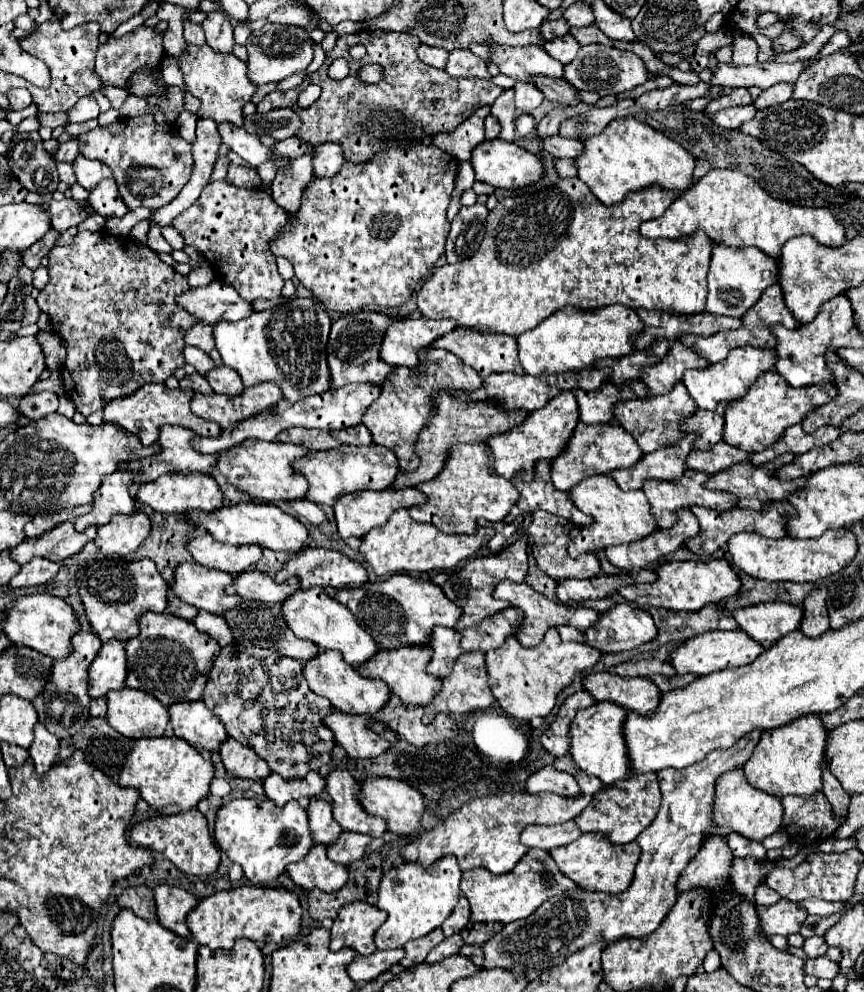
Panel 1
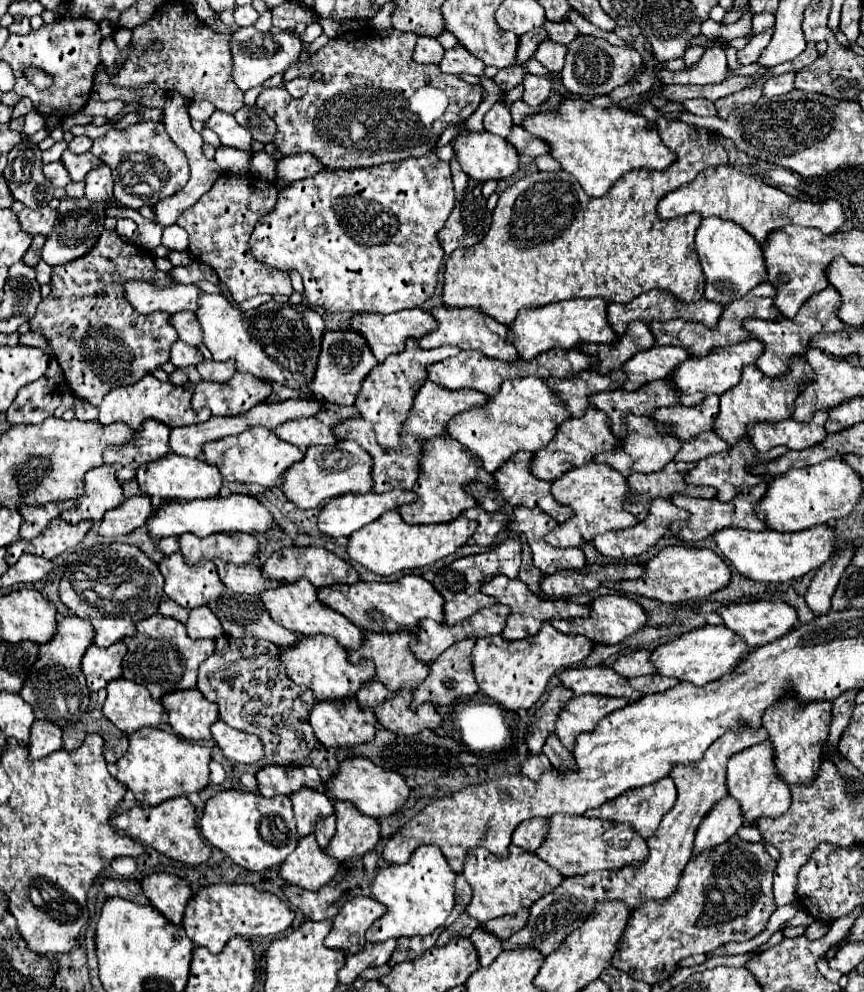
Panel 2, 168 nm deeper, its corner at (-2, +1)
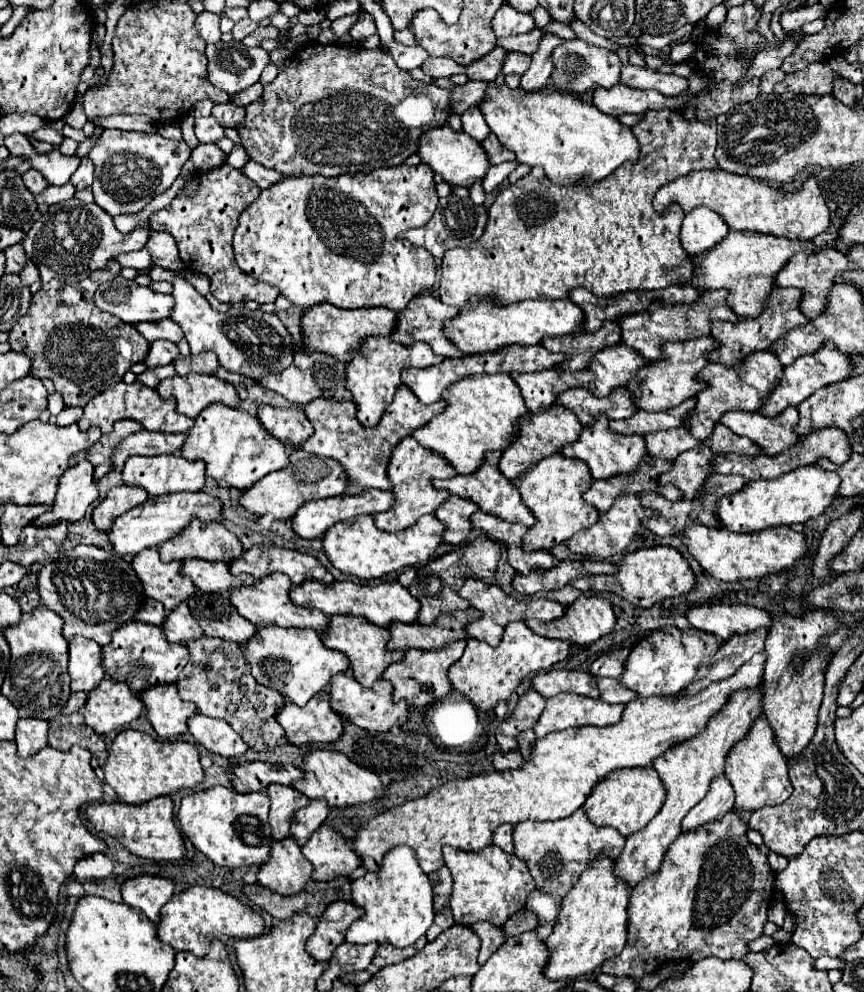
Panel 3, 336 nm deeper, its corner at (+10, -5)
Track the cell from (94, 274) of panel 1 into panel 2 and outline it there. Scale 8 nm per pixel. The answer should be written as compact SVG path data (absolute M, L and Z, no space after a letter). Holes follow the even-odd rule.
M103 231L97 245L81 259L53 267L51 293L39 303L29 325L47 339L53 359L63 369L65 381L79 399L99 405L115 387L137 383L151 369L169 361L169 349L177 341L167 313L137 313L123 297L123 281L143 279L155 285L171 285L171 277L153 265L153 255L125 243L115 231Z

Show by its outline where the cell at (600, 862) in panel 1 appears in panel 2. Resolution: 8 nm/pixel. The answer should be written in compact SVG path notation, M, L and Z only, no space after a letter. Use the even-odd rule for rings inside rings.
M559 813L555 817L549 817L547 839L535 851L535 855L559 869L563 877L571 877L599 869L621 869L625 865L641 865L647 857L647 845L627 823L589 819L585 815L567 817L567 813Z

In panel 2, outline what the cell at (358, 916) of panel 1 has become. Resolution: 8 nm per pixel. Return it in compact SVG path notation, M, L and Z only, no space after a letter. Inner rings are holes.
M355 897L347 901L333 919L333 929L325 939L331 949L341 949L345 955L357 953L365 945L365 931L385 913L385 907L373 897Z

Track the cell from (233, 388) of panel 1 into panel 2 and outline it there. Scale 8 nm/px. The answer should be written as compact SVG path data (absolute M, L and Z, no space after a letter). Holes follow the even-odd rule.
M227 359L227 361L201 361L197 365L199 375L203 377L203 381L215 381L215 383L225 383L233 377L235 369L235 361Z

